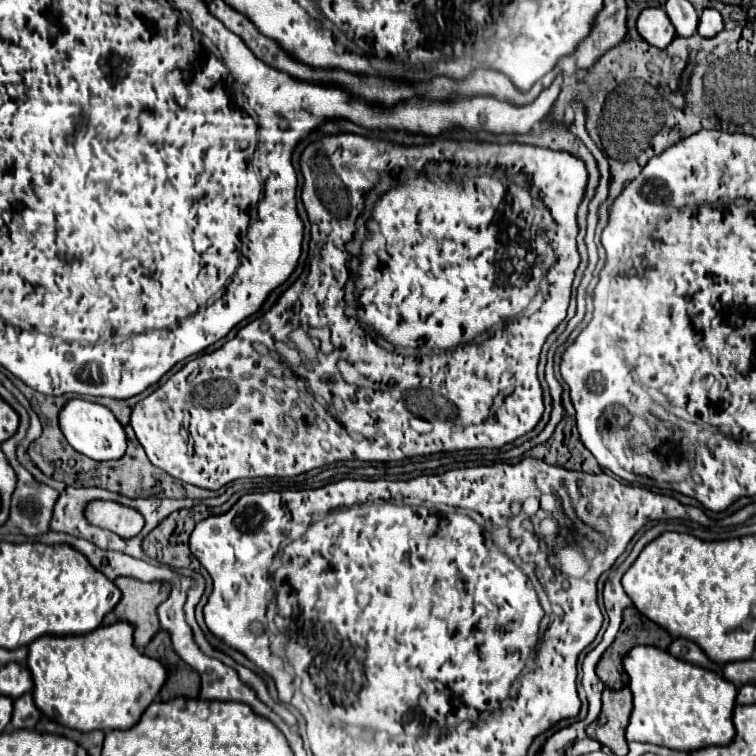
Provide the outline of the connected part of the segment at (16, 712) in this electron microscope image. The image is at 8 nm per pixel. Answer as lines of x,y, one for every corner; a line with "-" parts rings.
27,692
27,694
13,700
13,720
11,722
13,722
15,728
31,730
31,728
35,728
39,718
41,718
41,712
33,702
31,692

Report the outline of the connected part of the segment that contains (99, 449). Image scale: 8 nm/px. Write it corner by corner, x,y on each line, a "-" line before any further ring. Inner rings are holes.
69,398
67,404
59,412
59,426
67,442
77,452
93,460
119,460
125,454
125,448
127,448
125,430
117,422
117,418
111,414
111,410
101,404
95,404
83,398

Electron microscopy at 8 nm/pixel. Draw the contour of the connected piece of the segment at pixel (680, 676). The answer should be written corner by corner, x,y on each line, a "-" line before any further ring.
635,646
625,654
623,666
633,692
633,712
627,726
629,742
651,742
691,752
703,746
727,746
733,740
731,714
737,688
729,680
655,646

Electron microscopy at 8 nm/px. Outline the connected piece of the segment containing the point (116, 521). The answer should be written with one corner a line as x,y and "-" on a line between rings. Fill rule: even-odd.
91,500
85,504
83,512
89,524
111,530
121,538
137,536
145,526
143,516
135,508
111,500

